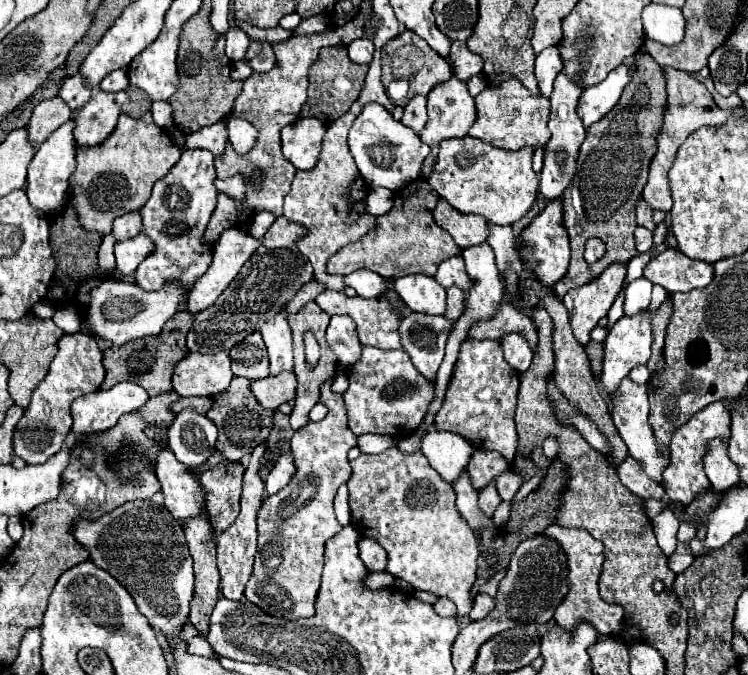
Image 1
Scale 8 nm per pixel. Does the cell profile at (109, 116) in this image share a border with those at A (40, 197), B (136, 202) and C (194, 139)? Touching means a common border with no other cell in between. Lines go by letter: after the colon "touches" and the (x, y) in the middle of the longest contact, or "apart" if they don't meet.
A: touches (73, 131)
B: touches (102, 140)
C: apart

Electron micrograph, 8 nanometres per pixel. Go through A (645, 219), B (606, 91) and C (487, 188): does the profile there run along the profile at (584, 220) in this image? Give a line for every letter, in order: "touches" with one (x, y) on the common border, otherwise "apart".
A: touches (635, 211)
B: touches (618, 100)
C: apart

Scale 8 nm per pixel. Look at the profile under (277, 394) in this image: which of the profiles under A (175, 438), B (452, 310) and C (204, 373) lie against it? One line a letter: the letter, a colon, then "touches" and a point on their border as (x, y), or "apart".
A: apart
B: apart
C: apart

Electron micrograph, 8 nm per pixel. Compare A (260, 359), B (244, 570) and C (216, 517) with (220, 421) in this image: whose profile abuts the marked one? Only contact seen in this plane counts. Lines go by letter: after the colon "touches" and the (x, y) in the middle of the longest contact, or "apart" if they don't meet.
A: touches (242, 376)
B: touches (255, 447)
C: touches (235, 461)

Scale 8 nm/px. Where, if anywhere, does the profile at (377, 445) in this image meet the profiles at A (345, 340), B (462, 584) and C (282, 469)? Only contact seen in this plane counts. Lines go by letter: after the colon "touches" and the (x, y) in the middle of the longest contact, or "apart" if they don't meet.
A: apart
B: touches (379, 452)
C: apart

